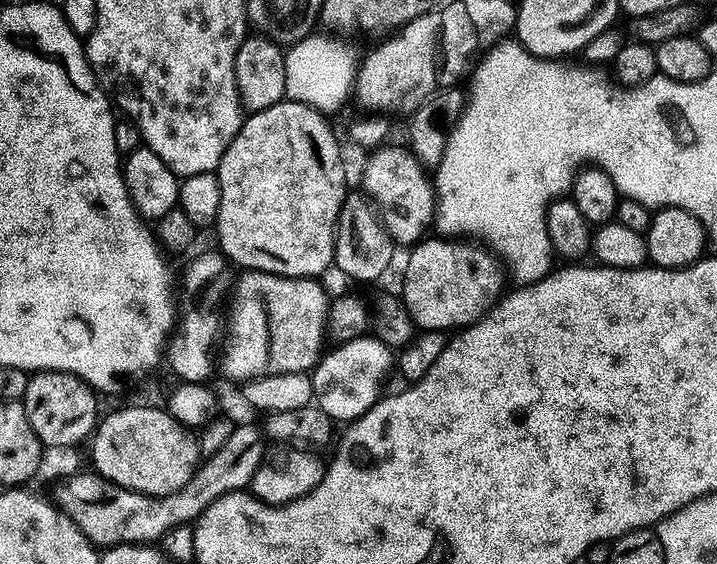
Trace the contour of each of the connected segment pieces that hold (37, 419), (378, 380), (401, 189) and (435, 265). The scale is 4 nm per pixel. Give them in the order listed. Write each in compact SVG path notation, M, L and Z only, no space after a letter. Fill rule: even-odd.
M38 372L29 375L22 403L26 418L30 418L30 426L34 434L38 434L41 445L76 446L80 444L79 440L87 441L91 437L98 423L96 399L97 393L74 374Z
M365 334L339 343L336 349L327 351L321 357L319 364L310 374L315 405L326 412L334 422L356 420L380 398L380 388L391 364L393 367L393 351L377 336Z
M380 146L371 154L372 157L364 164L364 185L363 191L367 193L373 204L376 205L385 228L388 229L388 235L392 237L397 245L408 244L412 246L417 243L425 235L427 228L431 229L434 224L436 215L437 194L434 187L433 177L430 175L429 169L421 164L418 157L414 155L407 147L402 148L386 148Z
M468 238L428 239L421 239L409 251L413 252L409 254L408 261L404 264L404 296L402 295L404 308L420 330L447 333L448 328L459 330L467 328L469 324L476 324L496 305L500 297L505 295L504 272L499 264L501 261L483 243L473 242Z

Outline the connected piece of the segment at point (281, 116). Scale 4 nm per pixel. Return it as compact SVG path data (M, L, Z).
M283 99L279 104L270 106L261 112L253 112L245 119L238 134L230 142L226 154L222 154L222 162L215 174L220 180L221 204L214 221L216 236L220 239L219 251L233 264L241 264L241 269L253 272L269 272L275 276L290 276L293 278L320 278L323 272L333 267L336 255L336 223L340 217L340 207L350 185L344 181L344 156L340 153L340 144L327 124L325 113L318 112L308 104L299 104L290 99Z

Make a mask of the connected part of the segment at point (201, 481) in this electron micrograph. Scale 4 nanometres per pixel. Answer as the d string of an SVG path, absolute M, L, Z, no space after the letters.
M237 423L222 450L207 457L182 490L165 496L147 496L128 488L119 488L117 484L105 483L93 471L81 470L66 480L68 489L61 494L58 504L83 529L89 542L97 546L156 542L172 528L195 521L204 513L206 506L210 506L210 502L231 492L245 491L265 455L266 448L260 445L259 430L252 424Z

